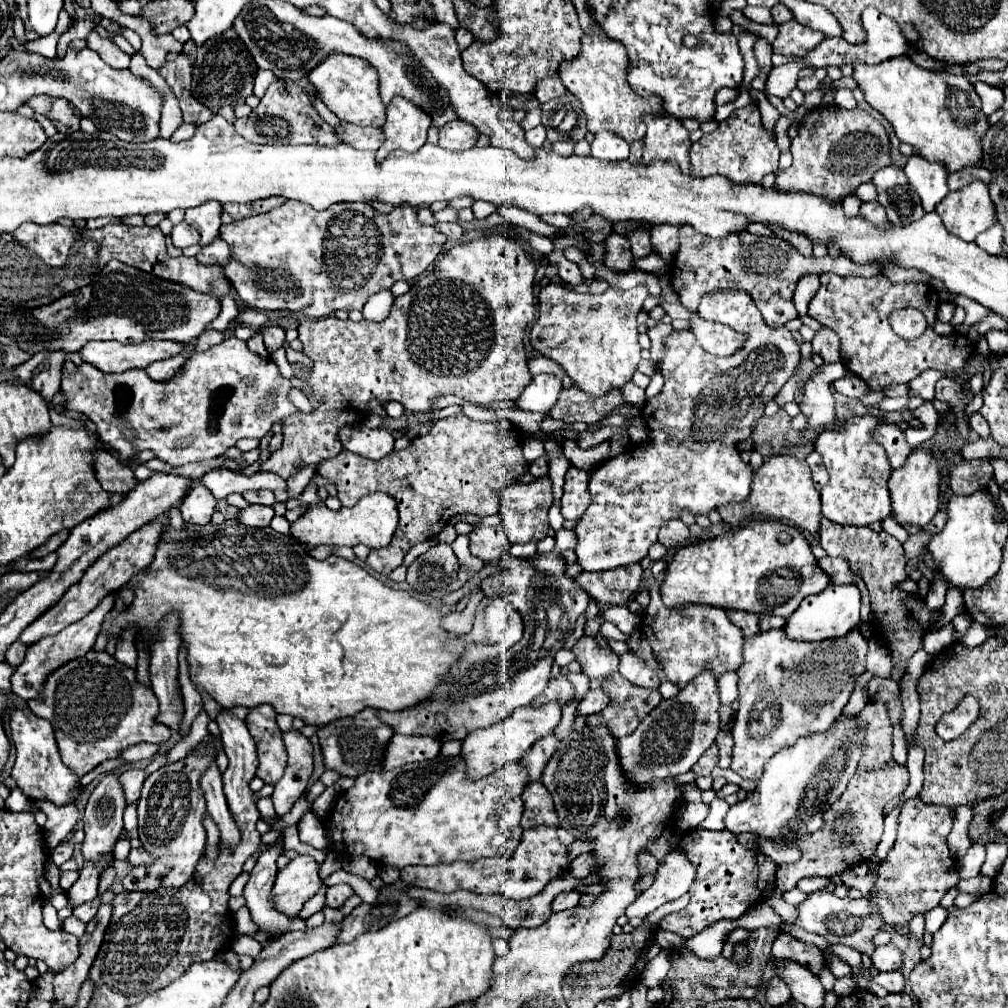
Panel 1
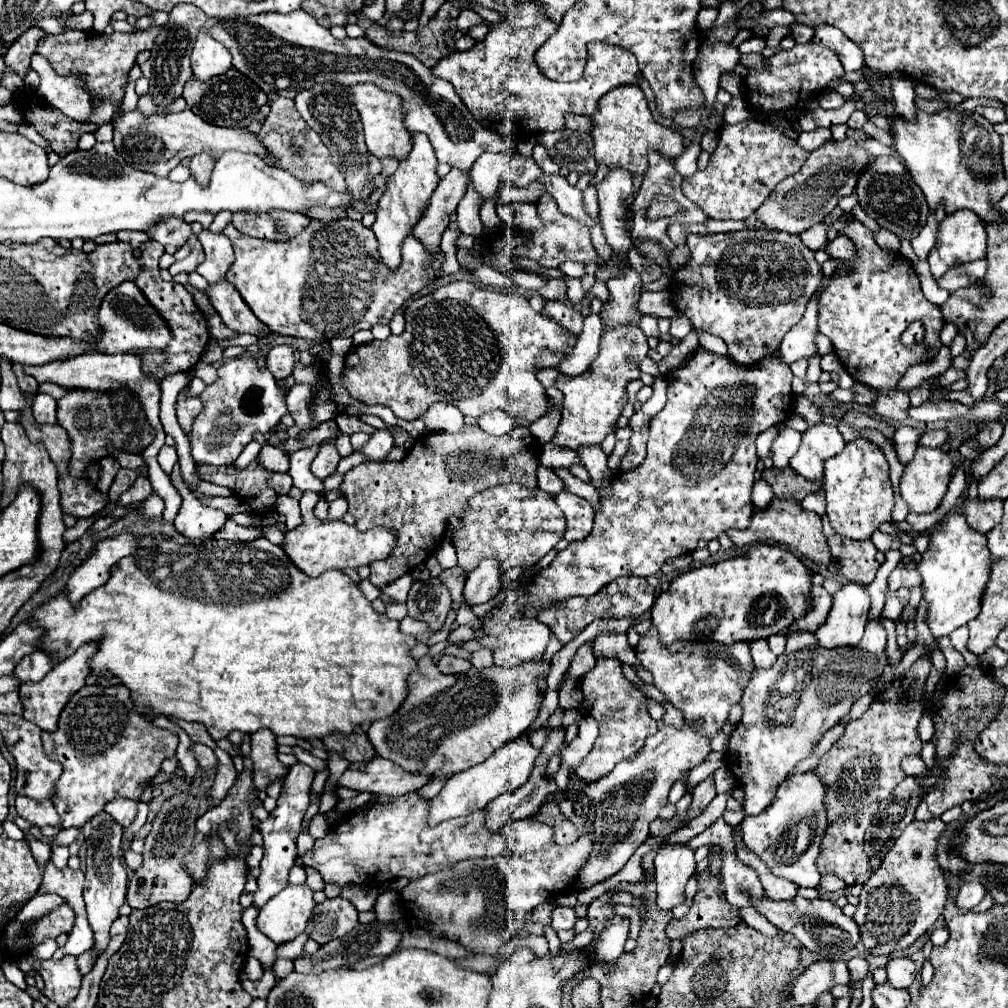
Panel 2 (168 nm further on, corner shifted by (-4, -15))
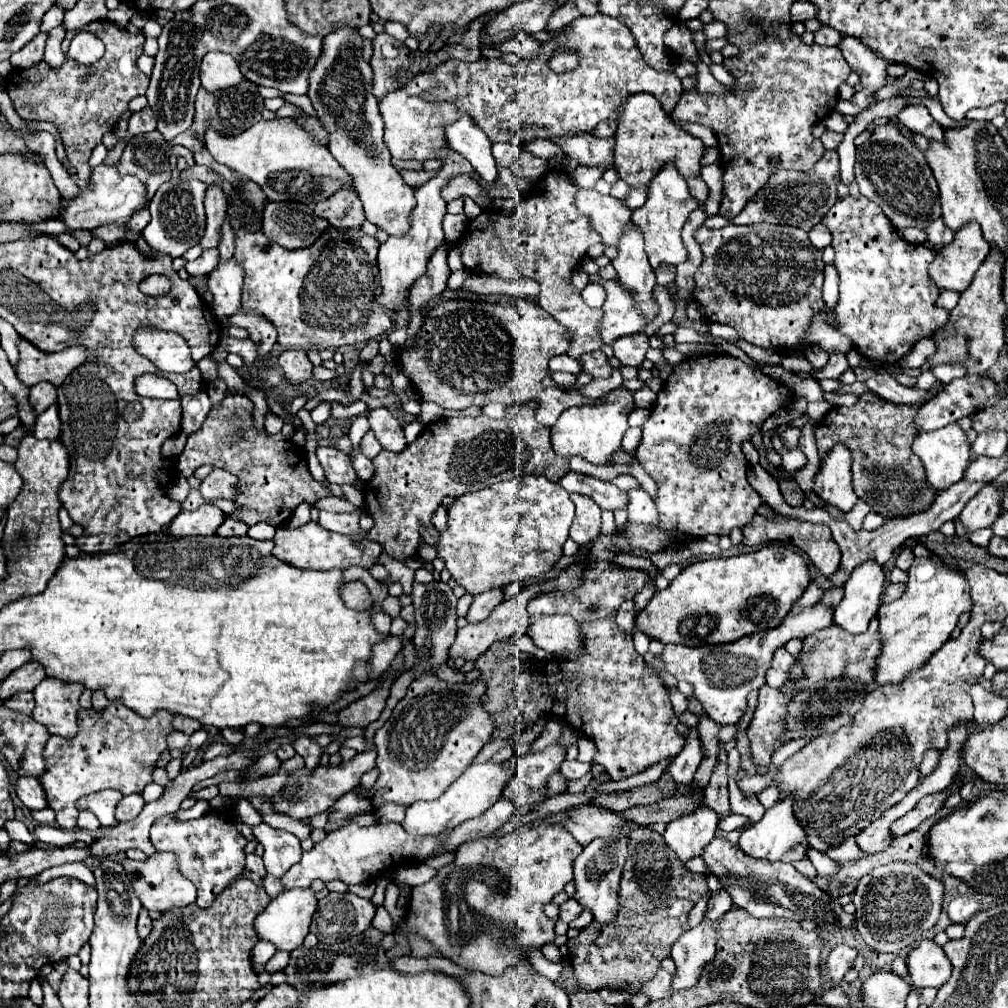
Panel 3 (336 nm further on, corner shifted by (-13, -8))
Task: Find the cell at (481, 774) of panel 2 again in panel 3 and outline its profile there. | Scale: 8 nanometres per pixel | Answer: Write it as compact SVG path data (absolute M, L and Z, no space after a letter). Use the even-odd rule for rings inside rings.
M481 763L481 765L471 765L467 767L467 771L449 785L449 789L435 801L417 801L413 805L407 807L405 811L405 823L401 821L403 829L411 835L439 835L441 831L449 831L459 827L461 823L479 817L481 813L485 813L491 805L495 805L495 801L499 801L501 791L505 787L505 783L513 779L513 775L509 771L503 771L501 763Z

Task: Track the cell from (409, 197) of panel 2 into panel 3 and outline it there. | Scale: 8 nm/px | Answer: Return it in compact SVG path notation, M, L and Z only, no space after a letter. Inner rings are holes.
M441 149L441 163L443 169L437 171L437 177L429 179L427 183L423 183L421 187L415 189L415 197L417 197L417 207L411 213L411 229L405 237L389 237L387 243L383 243L379 247L379 257L377 257L377 265L379 265L379 283L381 283L381 295L379 295L379 303L389 309L389 311L401 311L407 305L409 299L409 289L413 287L413 283L425 275L427 271L427 261L429 257L435 253L435 249L443 243L443 229L441 229L441 221L445 217L445 201L441 197L441 189L443 185L447 185L453 177L463 175L463 173L473 173L471 165L459 155L453 153L449 149Z

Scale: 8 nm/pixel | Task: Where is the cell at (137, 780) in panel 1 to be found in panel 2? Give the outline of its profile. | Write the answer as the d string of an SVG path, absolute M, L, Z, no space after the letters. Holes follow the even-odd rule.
M110 800L110 804L106 804L104 808L106 812L110 812L110 816L114 816L114 820L118 820L118 824L122 826L130 826L138 814L138 800Z

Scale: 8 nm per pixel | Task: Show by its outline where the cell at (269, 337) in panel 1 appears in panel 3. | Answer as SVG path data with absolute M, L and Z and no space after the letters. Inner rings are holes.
M301 349L283 351L277 359L277 365L291 385L301 385L301 383L309 381L311 373L313 373L313 365L311 365L307 353Z

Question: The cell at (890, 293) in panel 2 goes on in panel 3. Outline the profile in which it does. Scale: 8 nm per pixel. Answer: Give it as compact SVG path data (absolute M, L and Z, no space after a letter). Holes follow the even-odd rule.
M839 197L821 223L831 231L835 269L839 273L839 303L833 309L839 331L849 335L853 347L867 359L895 363L903 359L921 337L929 337L947 323L949 313L935 305L939 291L927 281L927 267L937 257L929 243L907 243L889 217L867 197Z

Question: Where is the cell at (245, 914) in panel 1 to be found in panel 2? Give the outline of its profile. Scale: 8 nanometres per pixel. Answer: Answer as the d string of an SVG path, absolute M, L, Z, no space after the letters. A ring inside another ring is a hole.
M266 966L264 968L264 976L260 980L251 981L245 977L241 977L240 984L252 998L266 998L268 992L274 988L276 984L276 976L274 976L274 970L272 966Z

